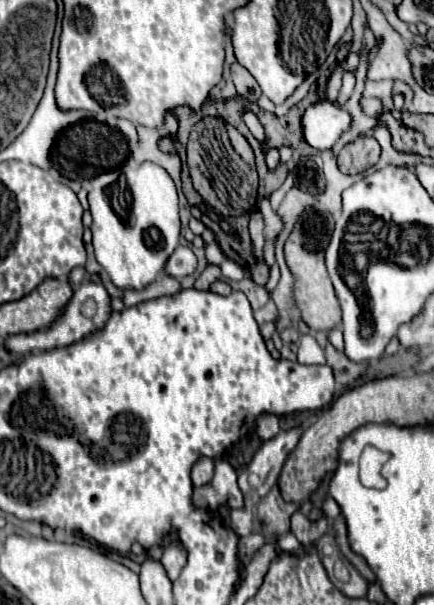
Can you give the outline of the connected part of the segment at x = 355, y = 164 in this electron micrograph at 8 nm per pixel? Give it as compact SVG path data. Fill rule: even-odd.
M360 137L354 143L348 143L340 151L338 167L344 173L356 175L356 173L364 173L370 167L370 153L372 153L372 159L376 159L378 155L378 147L370 139L372 137Z

